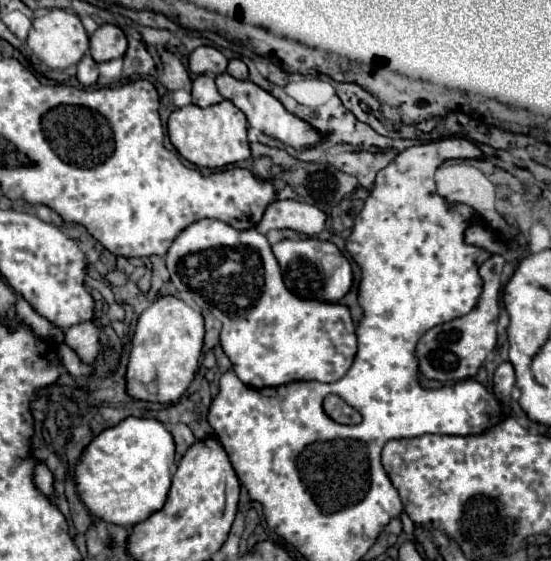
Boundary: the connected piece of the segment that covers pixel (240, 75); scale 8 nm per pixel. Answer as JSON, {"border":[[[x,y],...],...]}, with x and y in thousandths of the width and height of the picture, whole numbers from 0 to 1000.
{"border":[[[417,107],[414,111],[414,132],[432,139],[432,143],[446,143],[450,139],[450,121],[439,107]]]}

